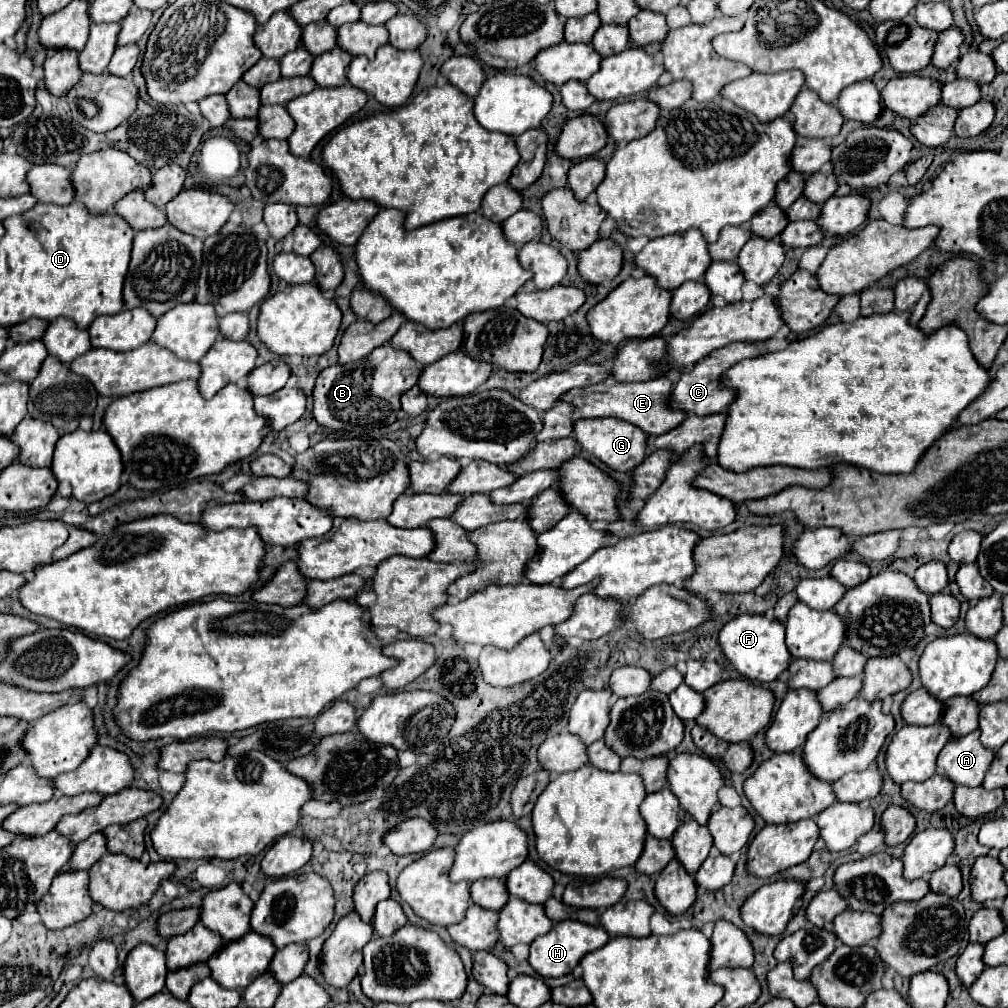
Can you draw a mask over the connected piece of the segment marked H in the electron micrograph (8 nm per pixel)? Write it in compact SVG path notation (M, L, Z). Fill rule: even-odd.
M560 921L556 923L546 935L538 937L532 945L530 945L530 965L542 975L542 977L562 977L572 973L572 969L580 963L580 959L586 953L592 953L600 947L604 947L608 943L610 935L602 929L602 927L594 927L594 925L586 925L580 921Z

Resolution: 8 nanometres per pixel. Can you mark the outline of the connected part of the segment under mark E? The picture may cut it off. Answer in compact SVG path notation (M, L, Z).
M664 375L644 383L620 383L620 381L606 379L602 383L584 389L570 389L560 397L560 401L570 403L574 407L572 421L594 419L594 417L616 417L640 427L646 435L662 435L686 419L684 411L668 409L666 399L670 395L670 389L672 389L672 381Z

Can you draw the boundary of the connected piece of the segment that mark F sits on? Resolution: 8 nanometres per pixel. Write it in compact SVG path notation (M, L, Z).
M744 613L724 625L718 641L720 641L720 647L726 655L726 659L732 663L732 667L740 675L744 675L746 679L756 681L756 683L770 683L770 681L778 679L778 675L782 671L786 671L792 661L790 651L786 649L786 643L784 643L784 633L786 633L786 627L782 621L768 619L766 615Z

